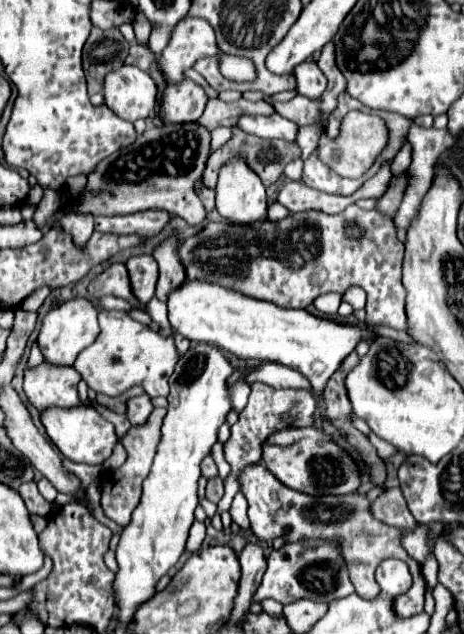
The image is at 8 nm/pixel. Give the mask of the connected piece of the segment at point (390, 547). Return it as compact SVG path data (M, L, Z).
M259 462L257 466L247 466L247 470L241 472L241 492L245 494L249 502L249 520L251 520L251 532L259 540L275 540L277 536L283 536L285 530L289 532L289 542L297 542L303 538L335 538L341 536L343 540L343 556L349 568L351 582L355 586L355 592L361 598L375 598L379 592L379 586L375 582L375 568L385 558L401 558L407 562L413 586L401 594L395 602L399 616L407 618L413 614L423 612L423 594L425 594L425 580L421 576L421 566L405 552L405 548L399 542L399 530L391 528L379 520L375 520L369 514L369 500L363 494L349 494L349 496L309 496L295 492L287 486L283 486L265 466Z

